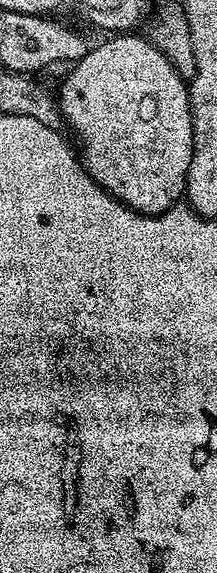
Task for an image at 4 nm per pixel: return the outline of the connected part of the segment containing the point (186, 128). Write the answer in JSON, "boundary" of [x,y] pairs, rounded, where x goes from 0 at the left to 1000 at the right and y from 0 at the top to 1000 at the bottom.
{"boundary":[[[558,56],[535,63],[488,65],[479,70],[433,80],[429,87],[401,91],[359,108],[332,110],[318,131],[300,136],[300,145],[281,150],[272,162],[272,183],[281,187],[281,204],[304,215],[336,218],[336,227],[355,232],[355,241],[373,246],[373,262],[364,260],[364,276],[382,284],[396,300],[465,323],[465,326],[521,344],[539,346],[613,366],[650,373],[747,373],[839,351],[853,335],[853,316],[862,314],[862,293],[880,286],[880,258],[889,257],[889,239],[880,237],[880,182],[871,180],[871,154],[857,138],[806,126],[788,105],[714,84],[714,77],[687,72],[682,65],[654,63],[631,56]]]}

